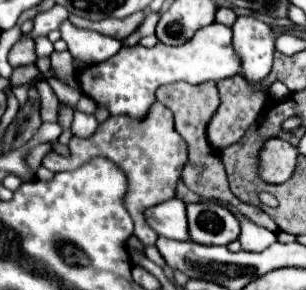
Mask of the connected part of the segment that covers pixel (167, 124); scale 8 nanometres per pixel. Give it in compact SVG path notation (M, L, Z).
M156 102L152 106L148 118L140 124L136 124L136 120L130 120L128 116L120 116L120 118L112 116L98 126L94 136L90 136L90 138L74 136L70 140L70 150L72 150L70 156L60 156L60 154L50 152L50 154L46 154L42 164L52 172L64 172L64 170L76 170L76 168L84 166L94 156L102 156L102 158L108 158L110 162L114 162L126 174L128 186L132 186L132 196L126 196L124 206L128 208L128 214L134 220L134 236L144 246L152 246L158 236L156 236L156 232L150 230L142 212L148 206L166 202L174 196L176 182L186 164L186 144L174 128L172 110L168 110L164 104Z

